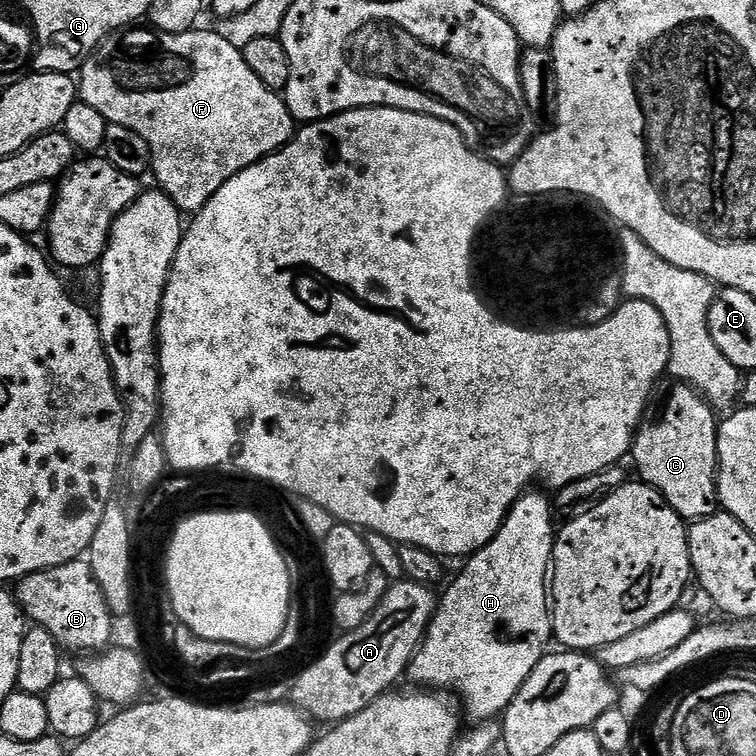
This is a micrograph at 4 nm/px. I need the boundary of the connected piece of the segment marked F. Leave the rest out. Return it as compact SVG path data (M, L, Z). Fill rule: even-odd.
M132 31L105 40L80 65L79 99L102 114L109 125L117 124L142 138L148 148L150 176L156 179L155 187L164 192L181 213L198 213L234 174L258 163L263 156L280 151L292 139L292 115L283 99L271 92L252 73L250 66L246 66L243 51L226 42L219 31Z

